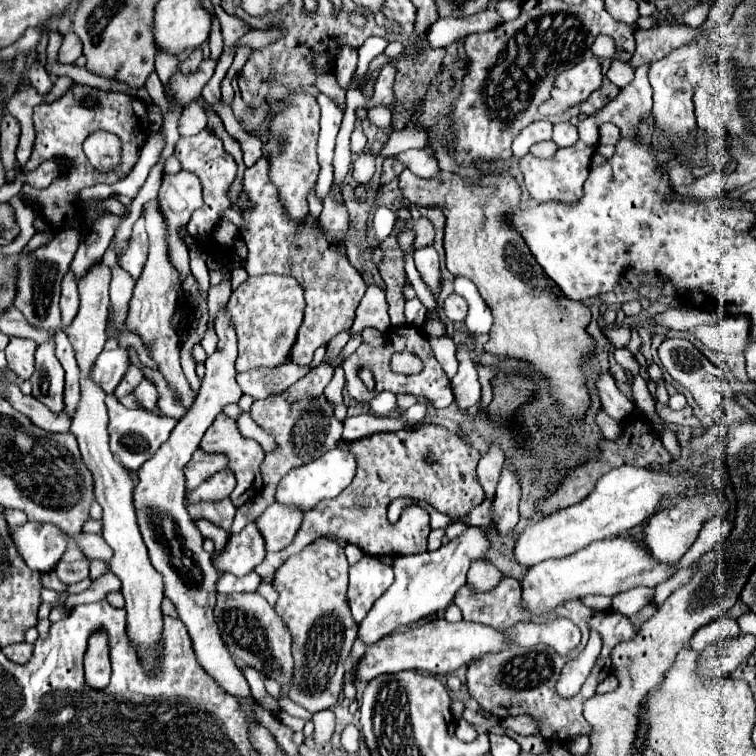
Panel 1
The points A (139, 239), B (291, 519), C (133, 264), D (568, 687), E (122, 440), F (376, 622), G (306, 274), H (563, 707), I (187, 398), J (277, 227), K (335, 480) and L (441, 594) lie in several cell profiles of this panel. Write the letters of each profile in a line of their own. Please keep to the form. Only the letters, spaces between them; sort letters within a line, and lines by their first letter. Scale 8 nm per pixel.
A C
B
D
E
F L
G J
H
I
K

